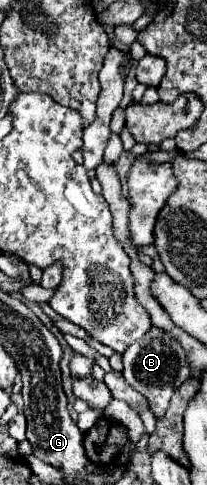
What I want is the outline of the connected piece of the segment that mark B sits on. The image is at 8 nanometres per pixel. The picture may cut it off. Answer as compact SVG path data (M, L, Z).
M152 327L146 333L146 337L142 337L142 341L136 341L122 353L122 365L126 385L130 385L148 399L150 411L156 419L164 417L170 397L174 395L174 389L178 389L178 385L182 385L190 377L190 365L182 345L178 343L178 339L174 339L172 333L166 333L158 327Z

